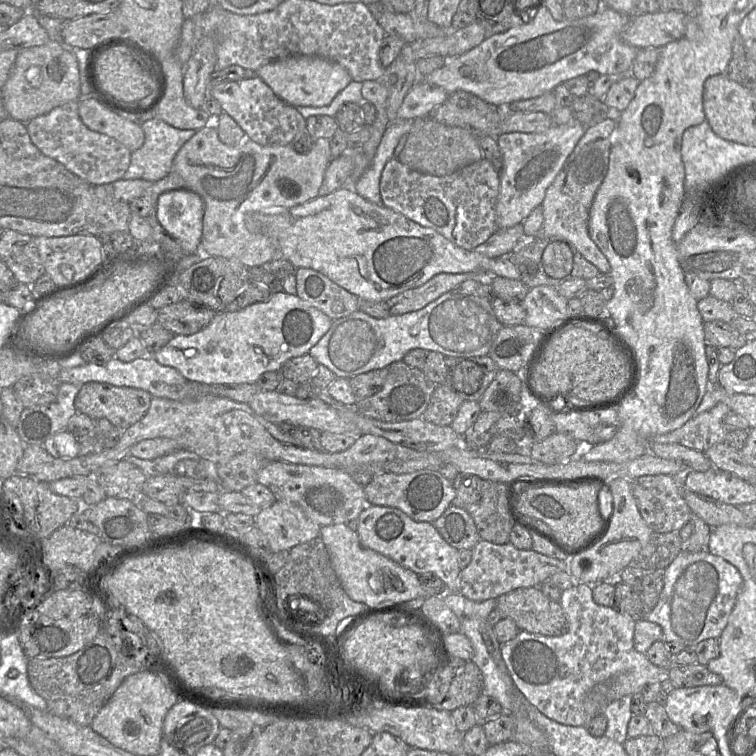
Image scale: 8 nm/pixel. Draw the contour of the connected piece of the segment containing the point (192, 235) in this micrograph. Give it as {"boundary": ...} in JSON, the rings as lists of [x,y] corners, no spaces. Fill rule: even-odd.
{"boundary":[[[185,188],[159,195],[156,217],[179,247],[179,257],[201,252],[205,204],[195,192]]]}

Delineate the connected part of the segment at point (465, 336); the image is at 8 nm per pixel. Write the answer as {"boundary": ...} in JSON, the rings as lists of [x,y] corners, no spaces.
{"boundary":[[[456,288],[414,312],[386,318],[374,318],[358,310],[332,320],[329,330],[310,349],[309,354],[318,364],[327,367],[336,378],[350,379],[369,371],[384,369],[393,362],[401,361],[407,352],[417,348],[428,352],[439,352],[445,357],[486,356],[501,328],[502,325],[493,312],[490,300],[477,295],[463,296]]]}

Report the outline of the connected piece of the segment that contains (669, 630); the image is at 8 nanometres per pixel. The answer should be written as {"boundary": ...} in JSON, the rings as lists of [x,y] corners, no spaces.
{"boundary":[[[682,550],[664,569],[663,589],[657,604],[646,613],[643,619],[662,628],[661,641],[675,642],[686,647],[695,647],[706,639],[718,639],[725,629],[736,598],[741,590],[743,578],[736,567],[709,551],[687,552]]]}

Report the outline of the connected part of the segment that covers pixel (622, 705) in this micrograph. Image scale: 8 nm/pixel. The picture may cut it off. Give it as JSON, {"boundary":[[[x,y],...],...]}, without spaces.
{"boundary":[[[626,695],[607,703],[603,708],[603,714],[607,719],[605,735],[621,744],[628,739],[628,724],[633,715],[631,699],[632,695]]]}

